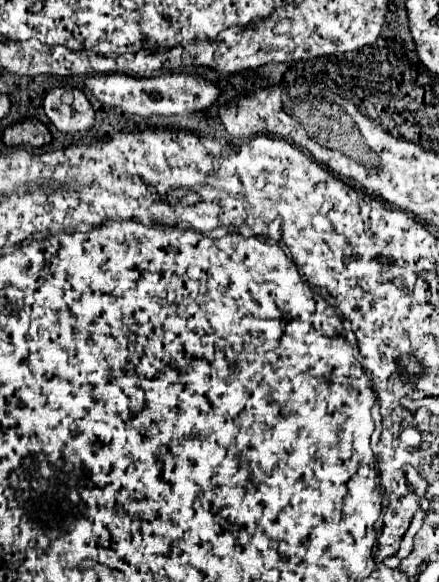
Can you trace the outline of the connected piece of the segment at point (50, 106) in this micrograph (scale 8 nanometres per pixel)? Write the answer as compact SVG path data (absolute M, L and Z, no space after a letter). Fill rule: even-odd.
M53 89L45 95L43 107L45 107L47 117L63 133L89 131L95 125L95 111L91 103L87 101L85 93L81 89L69 91L73 95L69 103L63 99L65 93L67 89Z

